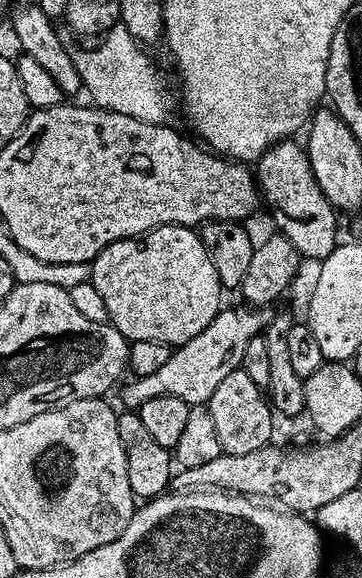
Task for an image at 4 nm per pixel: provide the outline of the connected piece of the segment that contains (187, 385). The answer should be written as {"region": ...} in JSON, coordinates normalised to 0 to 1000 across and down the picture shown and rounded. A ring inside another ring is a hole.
{"region":[[[660,528],[644,536],[610,533],[536,588],[478,604],[450,637],[434,637],[414,651],[367,652],[365,663],[331,682],[334,692],[354,701],[345,704],[384,706],[403,692],[425,692],[425,685],[492,685],[492,692],[517,696],[522,704],[575,697],[580,685],[591,685],[591,671],[602,671],[641,640],[671,635],[680,595],[691,595],[691,588],[710,583],[757,548],[749,535]]]}

